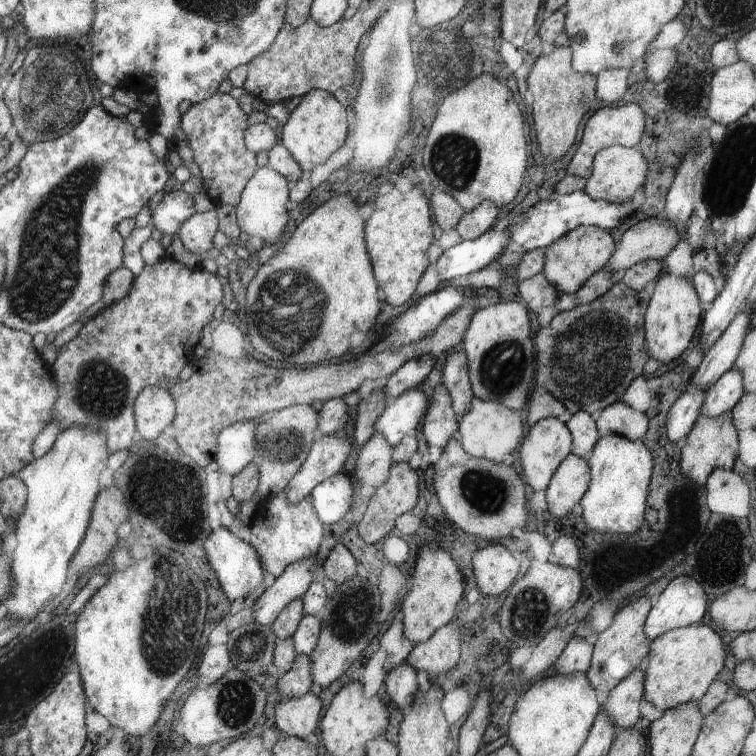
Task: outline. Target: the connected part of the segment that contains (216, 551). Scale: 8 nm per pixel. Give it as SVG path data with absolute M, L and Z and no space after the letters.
M217 528L211 536L209 536L209 540L205 542L205 550L207 550L207 554L209 554L209 562L211 562L211 566L213 566L213 570L217 572L217 576L219 576L219 580L221 580L221 586L223 586L223 590L225 590L225 594L227 594L227 598L233 602L233 600L237 600L237 598L247 598L247 596L251 596L255 590L257 590L257 586L263 582L263 578L265 578L265 572L263 572L263 566L261 566L261 554L259 554L259 550L249 542L243 542L243 540L239 540L233 532L229 532L227 528Z

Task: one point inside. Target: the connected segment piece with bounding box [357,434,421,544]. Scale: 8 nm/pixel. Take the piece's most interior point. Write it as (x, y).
(401, 494)

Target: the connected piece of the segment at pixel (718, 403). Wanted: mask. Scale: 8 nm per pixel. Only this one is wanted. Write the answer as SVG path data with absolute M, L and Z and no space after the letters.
M729 370L713 386L707 388L707 392L703 394L697 418L709 418L709 420L717 418L729 412L741 396L743 396L741 378L735 370Z

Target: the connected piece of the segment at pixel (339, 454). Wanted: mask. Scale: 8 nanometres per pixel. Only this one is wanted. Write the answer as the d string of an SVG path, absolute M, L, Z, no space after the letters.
M329 436L317 438L317 444L313 446L313 452L309 454L309 460L301 466L301 472L289 482L289 486L283 490L291 504L301 504L307 496L313 494L313 490L327 482L329 478L345 472L345 462L349 458L353 440L347 440L343 436Z

